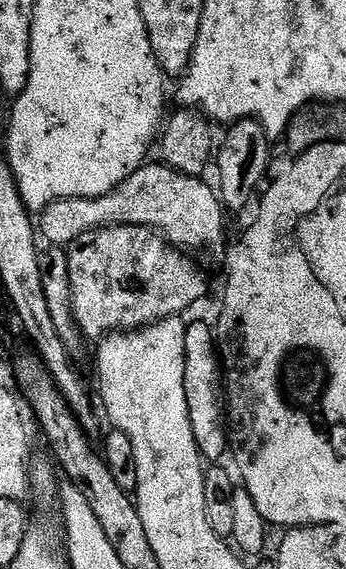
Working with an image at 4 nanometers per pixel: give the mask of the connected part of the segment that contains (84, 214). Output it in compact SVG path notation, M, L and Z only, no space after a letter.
M154 163L138 168L128 180L104 196L54 200L37 220L42 239L44 236L51 246L72 246L90 232L129 226L150 229L162 236L168 245L192 257L195 255L196 261L203 262L206 256L215 256L215 248L225 248L227 236L227 228L223 225L225 207L220 193L214 187L211 189L206 179L186 176L162 163Z

